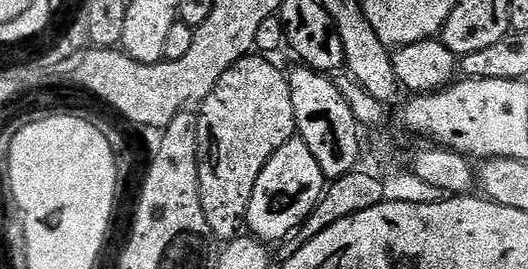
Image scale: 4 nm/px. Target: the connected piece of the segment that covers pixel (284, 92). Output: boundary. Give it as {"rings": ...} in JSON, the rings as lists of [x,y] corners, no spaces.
{"rings":[[[250,54],[245,57],[241,57],[237,63],[229,70],[225,71],[225,74],[221,76],[221,80],[213,86],[213,90],[201,103],[201,107],[198,109],[199,114],[199,193],[201,194],[201,210],[205,210],[205,218],[209,221],[209,230],[213,230],[216,240],[220,242],[226,242],[228,240],[234,240],[236,236],[240,235],[244,231],[245,221],[247,218],[247,207],[249,206],[249,198],[253,198],[253,186],[257,186],[257,178],[261,178],[261,170],[265,170],[265,166],[269,162],[269,158],[273,158],[273,154],[277,154],[277,150],[281,150],[281,146],[285,146],[285,142],[296,139],[297,133],[295,131],[295,119],[293,118],[293,94],[289,94],[289,82],[287,81],[288,73],[282,72],[277,65],[274,64],[274,59],[268,58],[263,54]]]}

